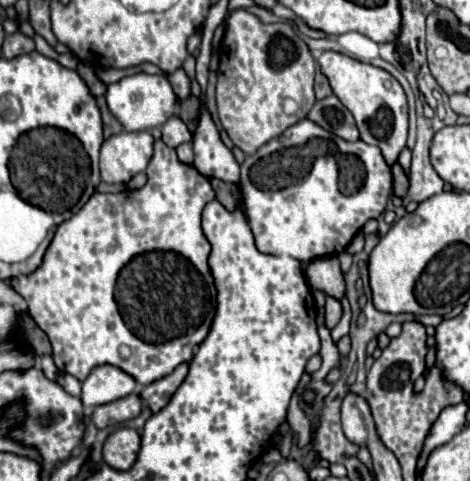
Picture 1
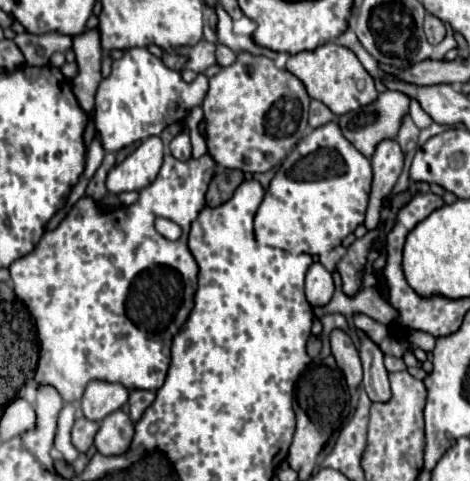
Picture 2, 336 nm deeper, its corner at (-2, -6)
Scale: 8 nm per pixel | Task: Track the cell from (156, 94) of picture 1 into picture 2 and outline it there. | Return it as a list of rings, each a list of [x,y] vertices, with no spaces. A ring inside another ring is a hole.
[[[131,48],[113,62],[109,78],[99,84],[95,96],[95,126],[101,134],[103,148],[117,152],[137,140],[159,136],[163,128],[173,122],[185,120],[193,106],[200,106],[209,83],[204,74],[198,74],[192,83],[181,80],[181,74],[169,70],[161,58],[153,56],[147,48]]]

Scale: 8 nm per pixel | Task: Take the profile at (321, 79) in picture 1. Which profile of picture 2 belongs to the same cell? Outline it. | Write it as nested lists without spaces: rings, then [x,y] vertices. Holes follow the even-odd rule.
[[[311,100],[311,112],[309,112],[309,126],[311,128],[317,128],[317,126],[323,126],[327,122],[335,120],[335,114],[319,100]]]

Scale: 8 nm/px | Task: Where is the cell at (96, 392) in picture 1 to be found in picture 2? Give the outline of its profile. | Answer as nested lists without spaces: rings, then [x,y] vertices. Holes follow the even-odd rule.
[[[89,382],[81,398],[81,410],[85,418],[101,422],[107,414],[119,410],[129,398],[125,386],[113,382]]]

